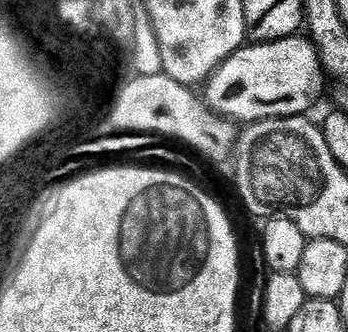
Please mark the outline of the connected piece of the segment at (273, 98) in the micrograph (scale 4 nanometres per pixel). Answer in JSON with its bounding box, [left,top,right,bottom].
[206,36,326,124]

